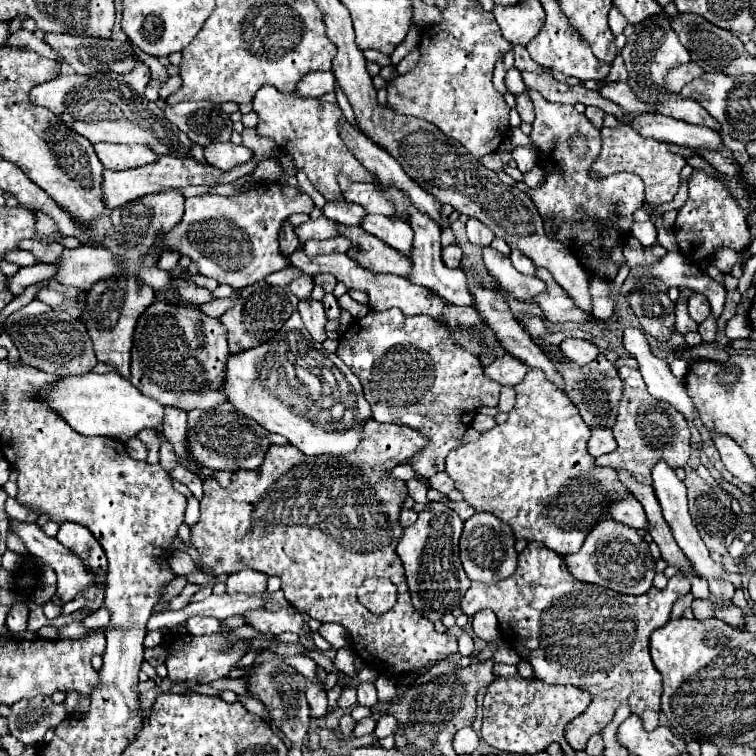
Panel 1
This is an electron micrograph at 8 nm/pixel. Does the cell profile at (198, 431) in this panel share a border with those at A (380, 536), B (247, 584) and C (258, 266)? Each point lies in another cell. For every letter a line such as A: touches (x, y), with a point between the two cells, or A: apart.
A: touches (259, 466)
B: apart
C: apart

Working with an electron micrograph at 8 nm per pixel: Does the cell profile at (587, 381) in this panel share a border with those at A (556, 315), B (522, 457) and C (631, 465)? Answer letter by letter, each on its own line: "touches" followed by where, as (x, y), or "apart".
A: apart
B: touches (577, 409)
C: touches (620, 397)

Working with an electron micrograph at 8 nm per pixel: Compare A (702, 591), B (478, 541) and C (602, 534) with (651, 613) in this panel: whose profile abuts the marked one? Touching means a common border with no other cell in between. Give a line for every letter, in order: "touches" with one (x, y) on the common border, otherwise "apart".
A: touches (690, 584)
B: touches (499, 580)
C: touches (600, 585)

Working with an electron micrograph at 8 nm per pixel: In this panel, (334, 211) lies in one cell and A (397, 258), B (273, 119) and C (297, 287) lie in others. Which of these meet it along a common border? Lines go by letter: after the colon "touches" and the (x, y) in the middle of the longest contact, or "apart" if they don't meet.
A: touches (349, 226)
B: touches (334, 201)
C: apart

